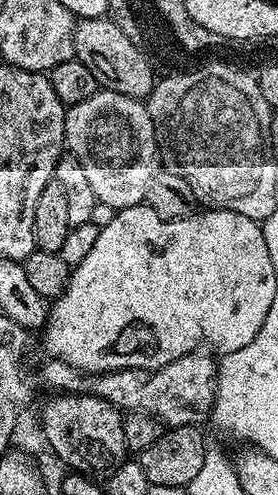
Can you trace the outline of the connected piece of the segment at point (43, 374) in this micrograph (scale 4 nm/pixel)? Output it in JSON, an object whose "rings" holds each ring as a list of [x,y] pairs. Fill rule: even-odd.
{"rings":[[[203,352],[186,353],[181,355],[181,359],[165,363],[165,367],[150,372],[146,369],[118,369],[112,373],[82,373],[69,363],[47,359],[39,369],[39,377],[60,394],[100,397],[120,411],[152,414],[164,426],[172,429],[182,425],[199,427],[204,424],[203,420],[211,417],[217,372],[216,358],[210,352]]]}

